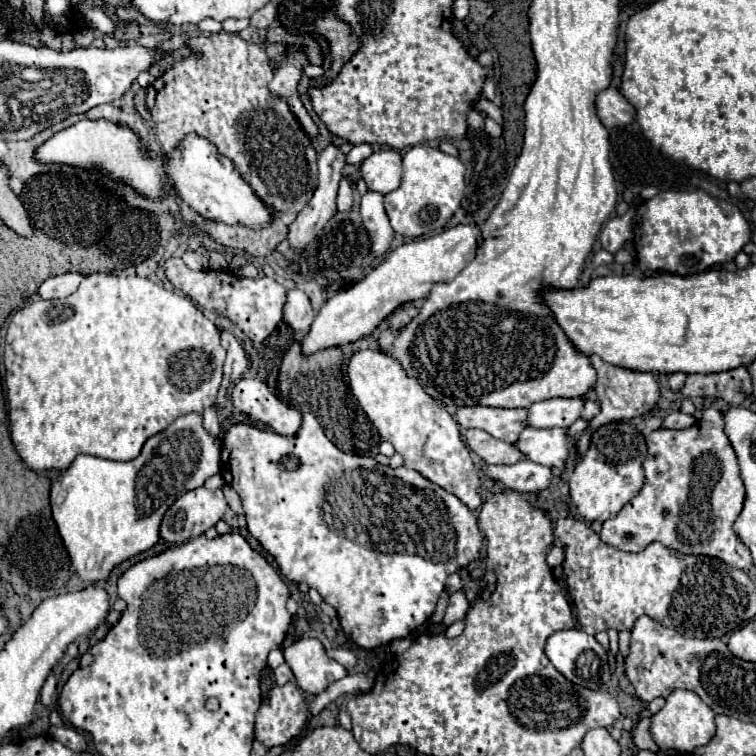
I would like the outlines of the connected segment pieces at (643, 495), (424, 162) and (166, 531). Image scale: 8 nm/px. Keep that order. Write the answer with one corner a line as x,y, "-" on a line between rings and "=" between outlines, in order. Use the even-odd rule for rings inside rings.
708,407
704,409
702,419
696,421
692,427
680,431
674,429
652,431
646,437
646,443
648,443
648,459
644,461
644,473
646,473
644,487
634,499
630,499
622,507
622,511
616,517
604,521
600,539
624,551
642,551
648,543
660,541
678,553
712,555
732,567
740,567
748,571
752,567
750,549
740,541
740,537
732,529
736,517
742,511
744,483
740,477
736,453
724,433
722,411
=
416,145
406,151
402,169
402,185
396,191
384,195
384,205
392,229
412,239
440,231
456,213
464,197
464,165
458,157
446,155
440,149
434,149
430,145
=
206,487
192,489
188,493
180,495
164,513
164,519
160,525
160,537
170,545
180,545
180,543
186,543
194,537
200,537
202,533
206,533
210,527
214,527
224,517
227,508
228,503
223,493
223,487
216,489
216,491
210,491

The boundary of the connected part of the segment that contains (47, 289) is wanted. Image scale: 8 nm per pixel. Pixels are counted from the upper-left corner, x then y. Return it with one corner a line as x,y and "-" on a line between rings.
64,273
64,275
58,275
58,277
50,277
40,285
38,297
40,299
68,297
70,293
76,291
76,287
80,285
80,279
82,279
80,273

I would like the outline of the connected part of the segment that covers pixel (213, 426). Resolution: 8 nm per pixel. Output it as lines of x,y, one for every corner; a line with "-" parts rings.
210,407
208,411
204,411
204,429
216,439
218,445
222,445
222,439
220,439
220,425
218,425
218,415
214,411
214,407

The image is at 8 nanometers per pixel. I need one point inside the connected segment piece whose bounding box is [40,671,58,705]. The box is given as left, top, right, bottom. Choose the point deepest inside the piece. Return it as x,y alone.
49,690

